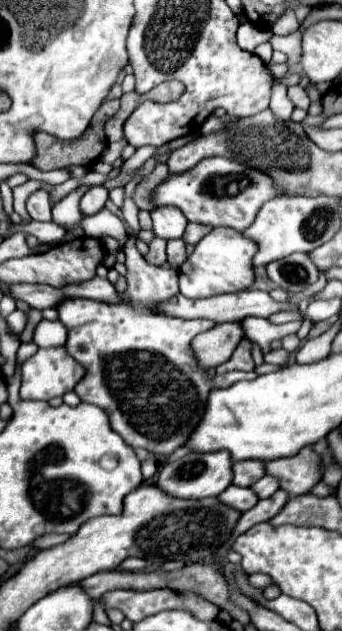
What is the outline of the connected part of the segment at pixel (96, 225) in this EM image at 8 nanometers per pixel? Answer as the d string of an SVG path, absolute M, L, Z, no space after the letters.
M101 209L99 213L95 213L91 217L83 217L81 227L83 227L83 233L86 237L113 237L113 239L119 241L121 247L127 243L125 223L121 223L121 219L107 209Z

